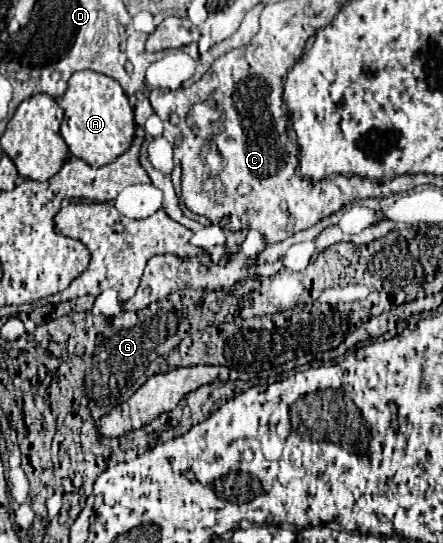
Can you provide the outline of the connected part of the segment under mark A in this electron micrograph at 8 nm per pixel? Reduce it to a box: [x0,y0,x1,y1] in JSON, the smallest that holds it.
[58,70,134,168]

